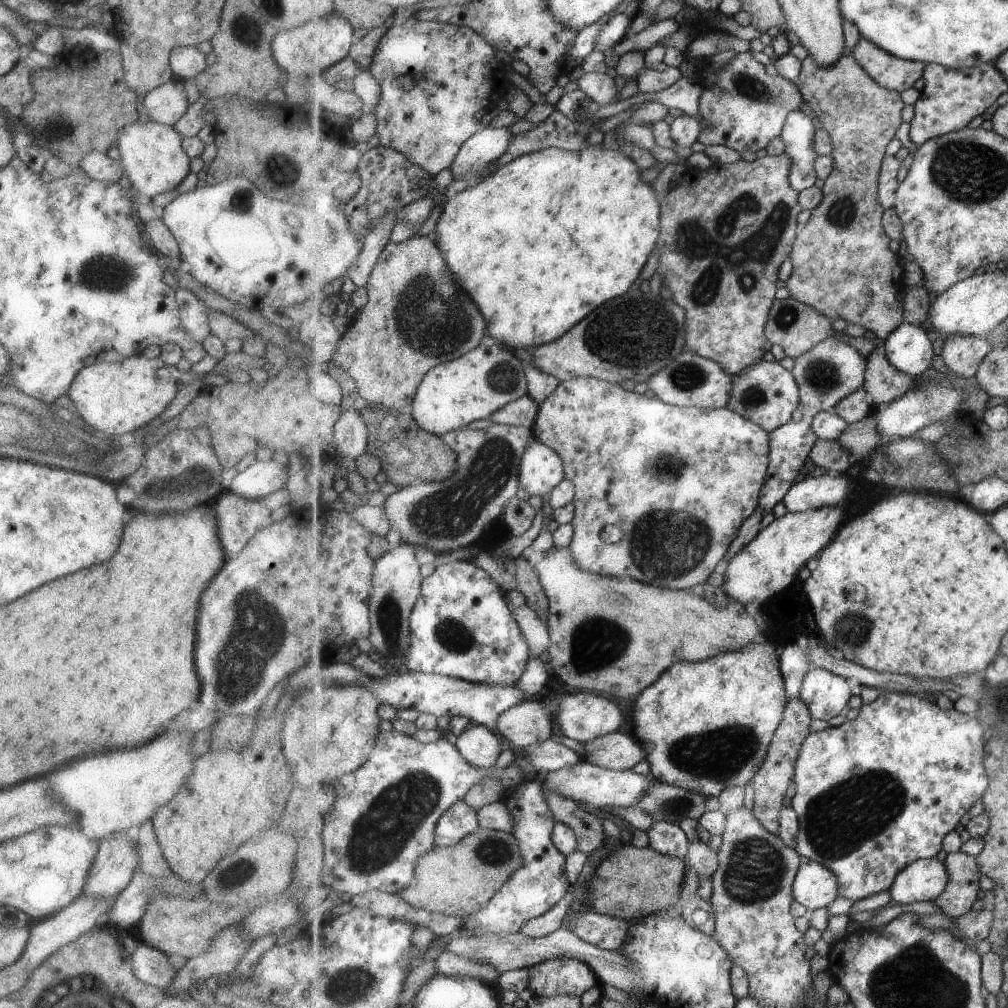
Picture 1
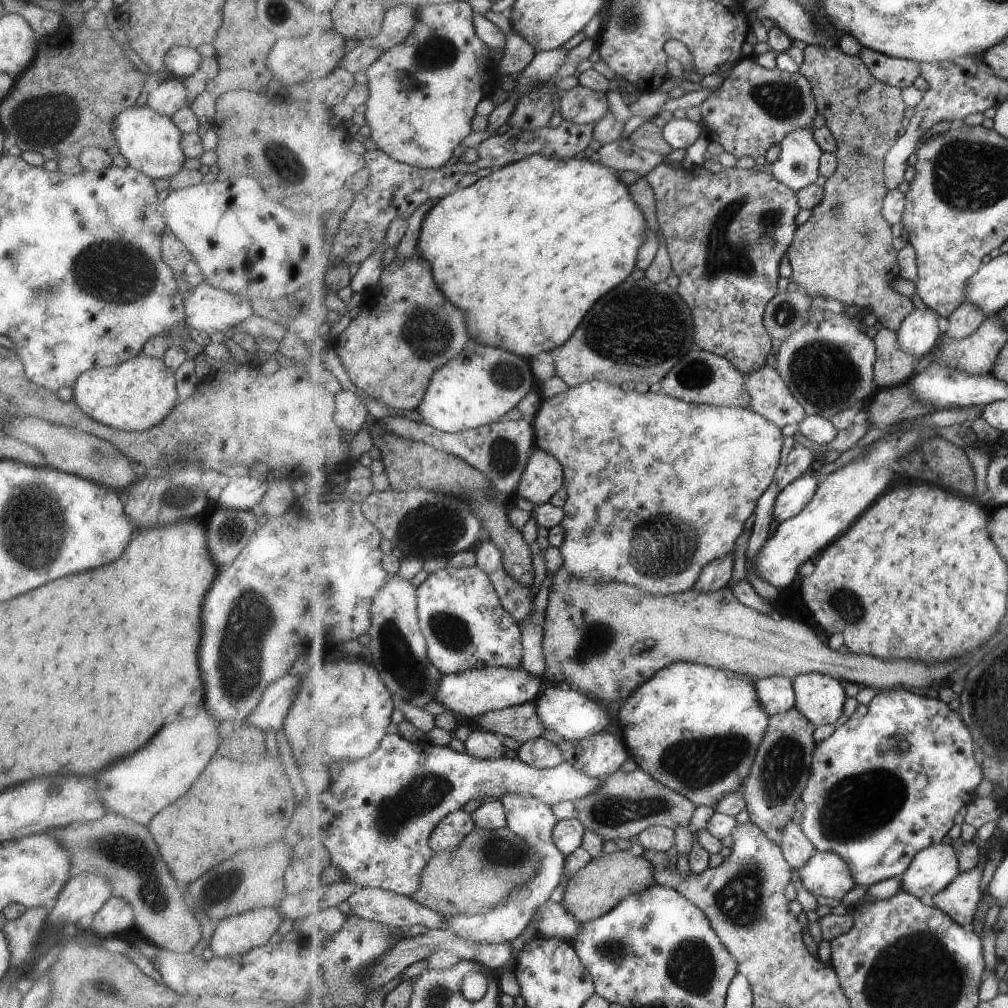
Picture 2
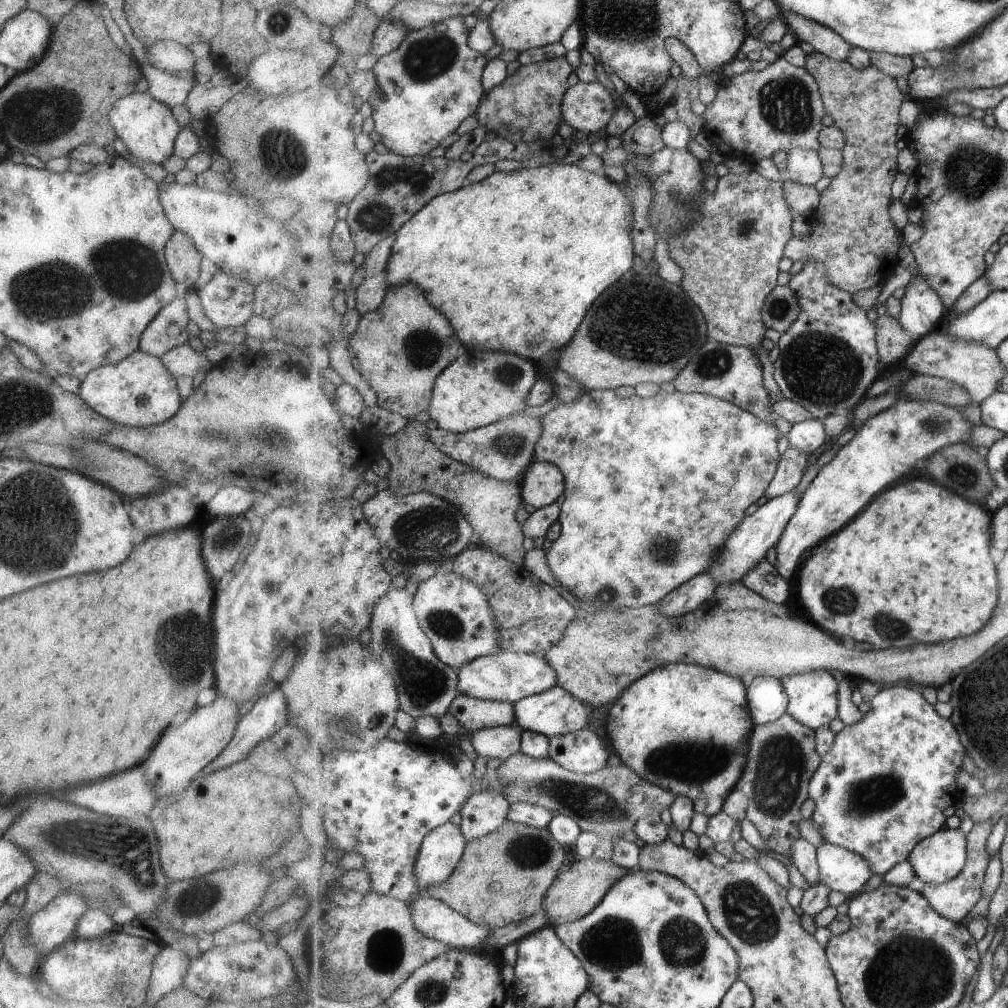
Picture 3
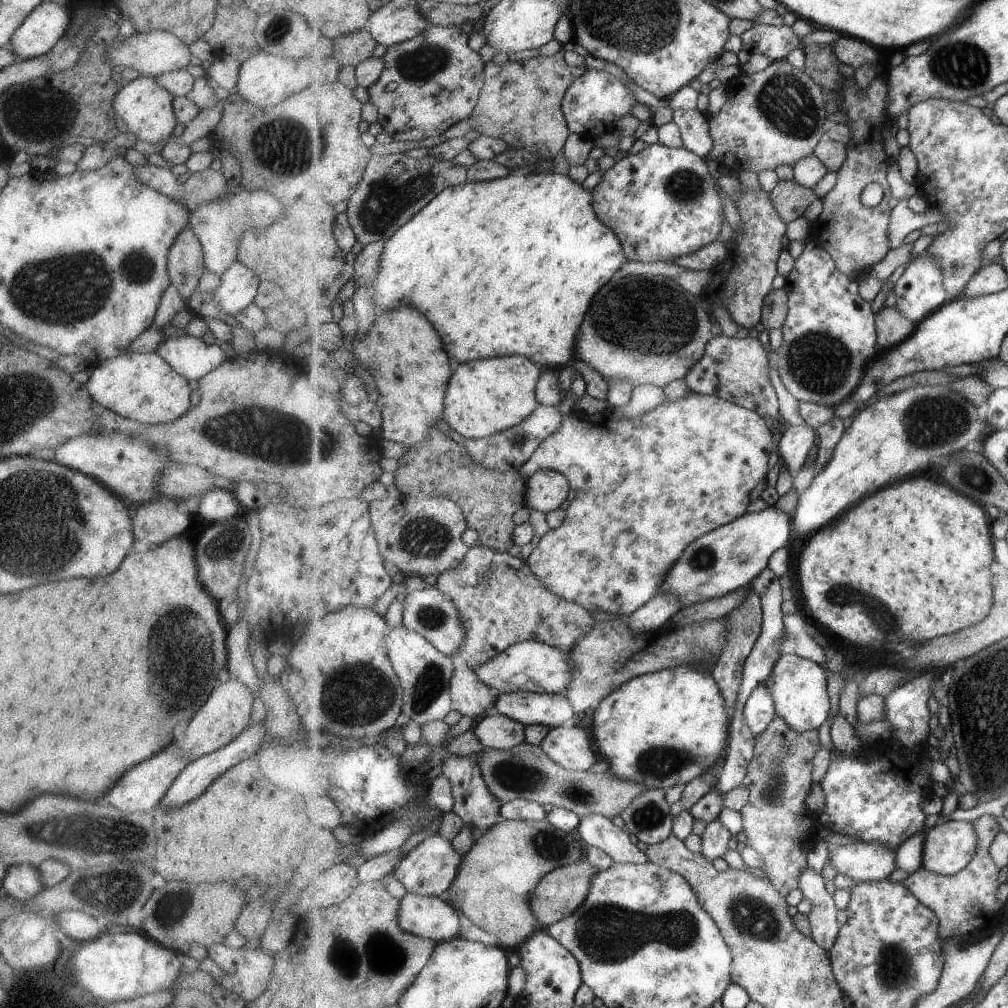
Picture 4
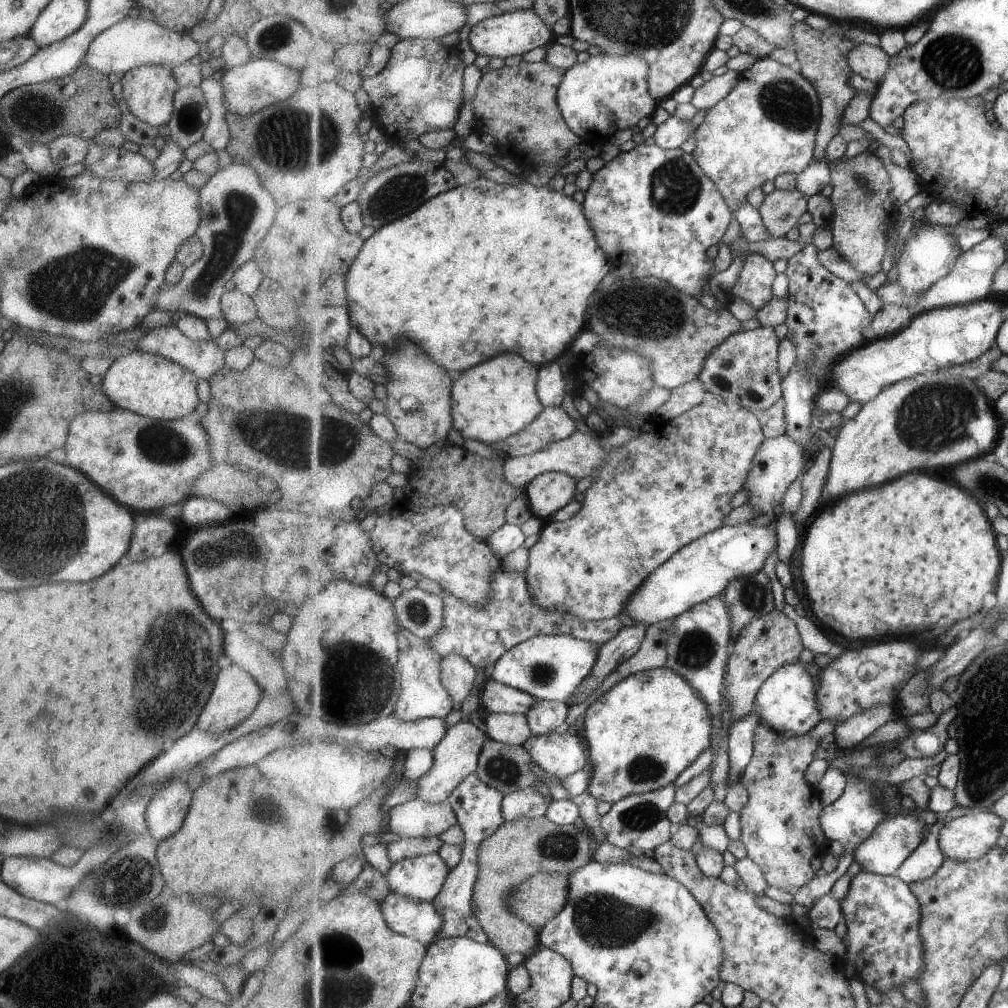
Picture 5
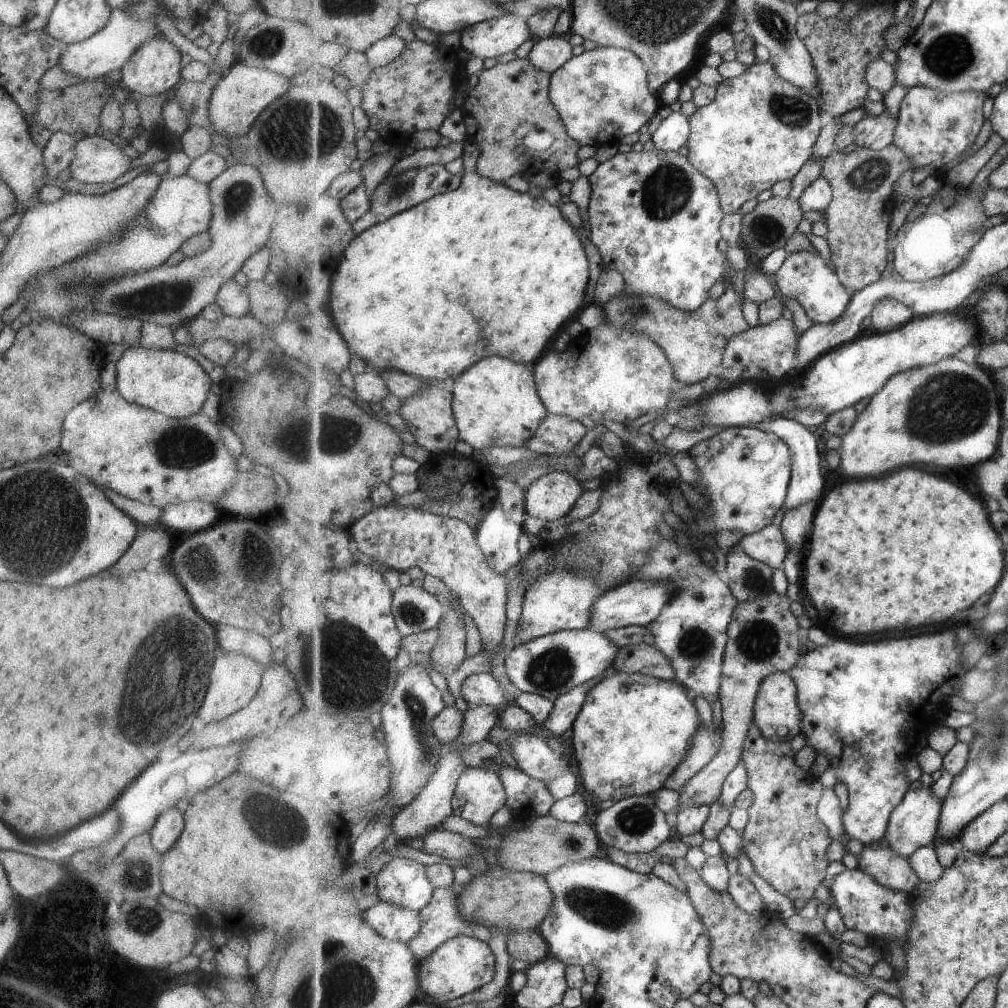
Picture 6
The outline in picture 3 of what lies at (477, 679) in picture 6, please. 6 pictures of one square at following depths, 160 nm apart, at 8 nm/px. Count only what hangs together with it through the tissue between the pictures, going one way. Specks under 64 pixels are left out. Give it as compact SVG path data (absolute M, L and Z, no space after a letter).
M557 685L548 691L522 698L514 704L516 724L522 729L547 735L549 738L575 731L580 731L589 724L589 710L583 701L579 700L571 691Z

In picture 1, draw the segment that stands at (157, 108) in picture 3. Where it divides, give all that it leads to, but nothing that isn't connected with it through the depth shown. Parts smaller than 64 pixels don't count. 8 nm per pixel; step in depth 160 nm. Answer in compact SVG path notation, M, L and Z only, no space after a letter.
M133 122L123 126L117 134L115 145L120 153L120 164L127 176L131 189L140 197L154 196L171 191L190 174L190 159L182 150L182 137L172 128L159 122Z

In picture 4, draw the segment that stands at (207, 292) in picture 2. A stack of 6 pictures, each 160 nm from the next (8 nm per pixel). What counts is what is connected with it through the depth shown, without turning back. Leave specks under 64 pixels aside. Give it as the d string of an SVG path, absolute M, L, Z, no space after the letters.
M233 261L220 277L219 286L212 292L220 311L233 315L252 302L259 279L243 263Z

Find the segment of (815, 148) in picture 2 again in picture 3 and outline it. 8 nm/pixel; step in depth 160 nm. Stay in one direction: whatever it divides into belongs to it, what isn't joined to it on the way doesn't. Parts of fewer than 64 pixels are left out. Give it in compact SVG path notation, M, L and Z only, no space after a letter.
M799 147L790 150L783 176L784 181L795 181L804 185L817 184L824 176L824 164L819 151Z

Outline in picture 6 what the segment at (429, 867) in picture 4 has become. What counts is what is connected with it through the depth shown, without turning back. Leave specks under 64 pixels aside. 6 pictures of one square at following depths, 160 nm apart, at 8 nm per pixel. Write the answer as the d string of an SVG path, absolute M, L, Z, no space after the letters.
M392 858L378 873L380 901L410 911L423 910L436 889L426 867L412 859Z

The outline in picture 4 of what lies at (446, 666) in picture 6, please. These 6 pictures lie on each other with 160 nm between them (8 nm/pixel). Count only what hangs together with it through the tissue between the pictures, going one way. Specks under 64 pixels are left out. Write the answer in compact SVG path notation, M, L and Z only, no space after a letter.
M456 668L450 680L454 710L463 717L479 718L494 714L500 692L479 680L471 668Z

